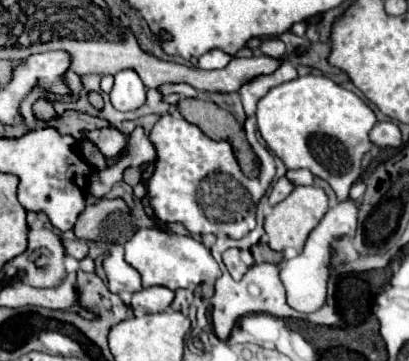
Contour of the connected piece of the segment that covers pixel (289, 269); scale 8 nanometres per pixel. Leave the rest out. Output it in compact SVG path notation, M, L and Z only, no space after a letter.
M351 197L339 201L333 205L325 217L319 221L319 225L311 231L305 249L301 255L293 259L285 259L279 263L281 267L281 281L287 291L289 305L303 313L317 311L327 297L327 279L329 279L329 259L331 259L331 243L339 237L353 237L357 229L357 213L359 213L359 201L353 201Z

